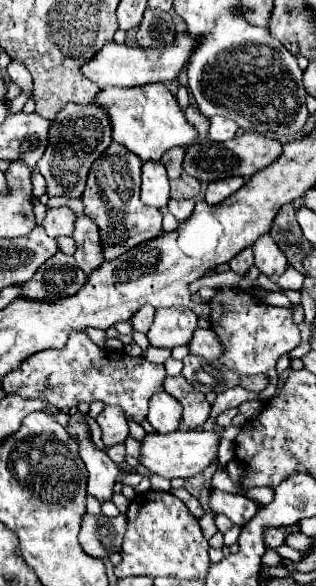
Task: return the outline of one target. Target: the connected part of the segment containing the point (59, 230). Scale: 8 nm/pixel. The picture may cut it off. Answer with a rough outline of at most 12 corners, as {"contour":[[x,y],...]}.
{"contour":[[69,207],[47,209],[41,223],[49,237],[73,233]]}

